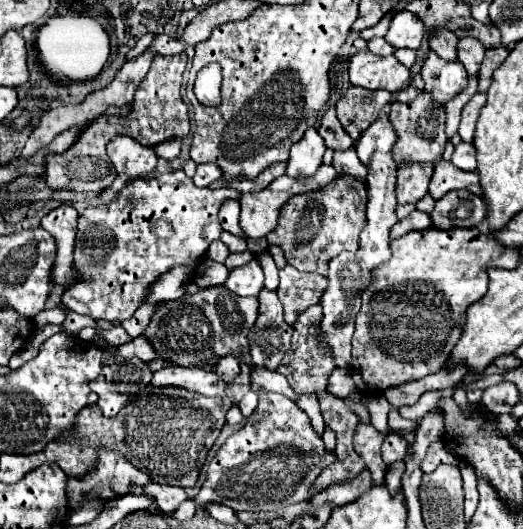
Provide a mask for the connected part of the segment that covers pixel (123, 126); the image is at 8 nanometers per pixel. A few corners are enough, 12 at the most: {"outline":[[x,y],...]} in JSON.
{"outline":[[186,54],[154,56],[130,114],[100,116],[46,158],[52,190],[114,182],[106,144],[156,146],[188,134]]}

